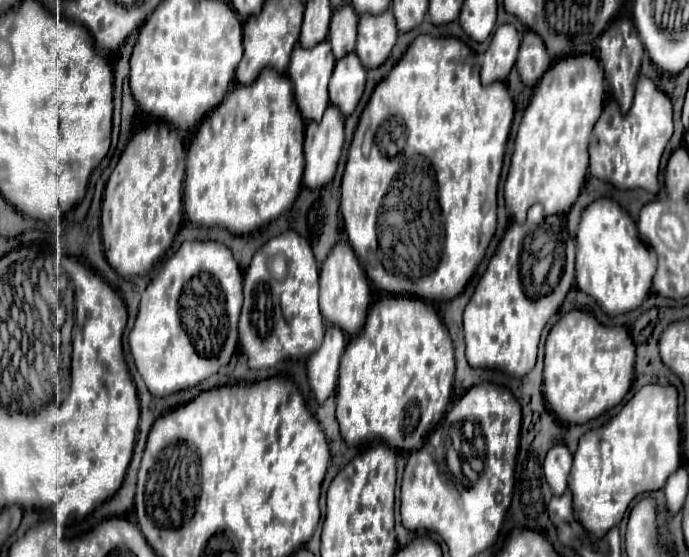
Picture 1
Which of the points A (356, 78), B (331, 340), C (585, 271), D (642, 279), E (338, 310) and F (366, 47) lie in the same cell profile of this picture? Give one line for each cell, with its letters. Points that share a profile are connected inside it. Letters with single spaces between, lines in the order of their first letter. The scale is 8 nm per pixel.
A
B
C D
E
F

